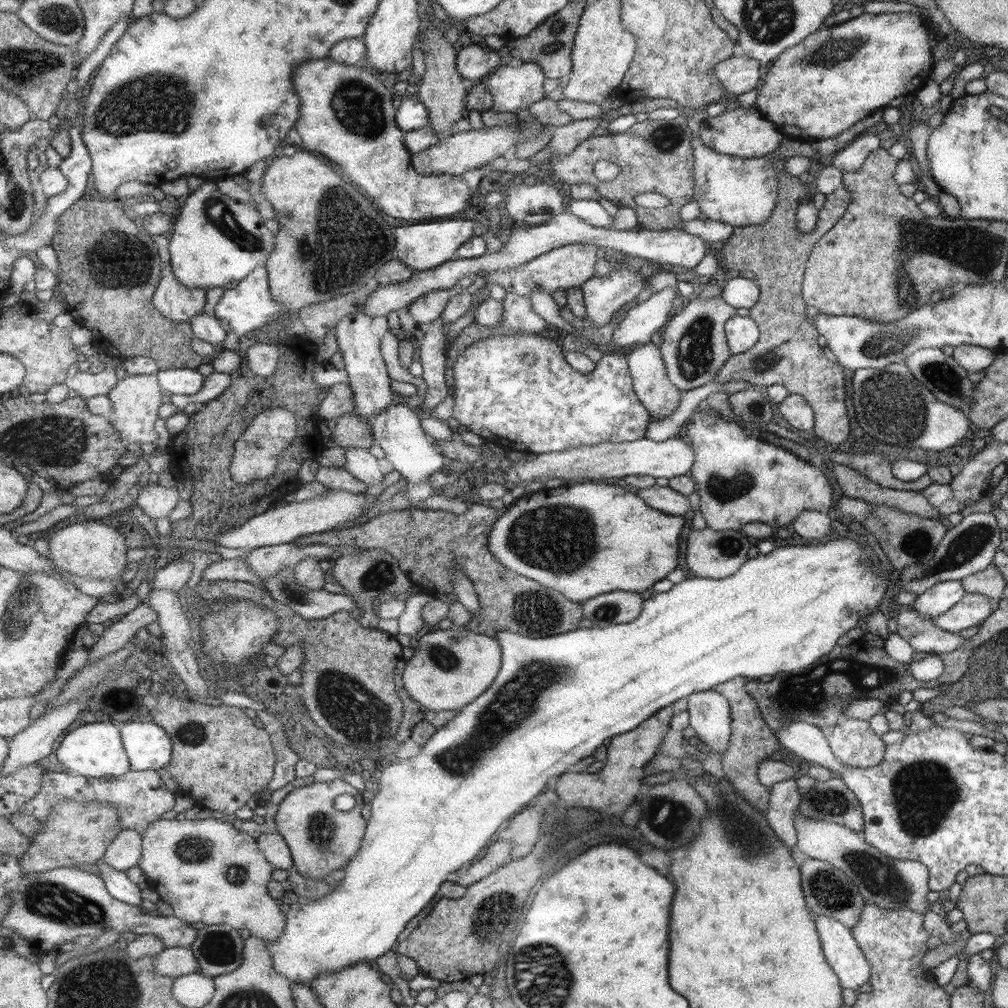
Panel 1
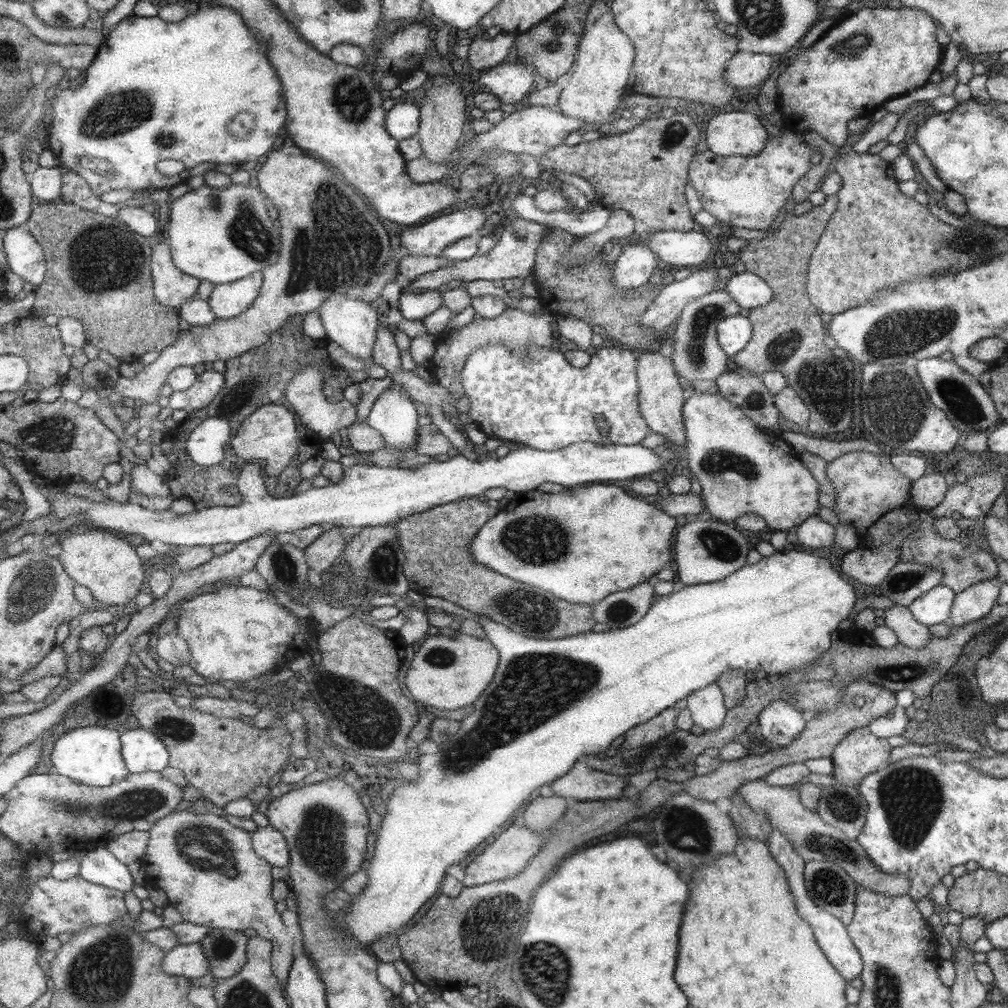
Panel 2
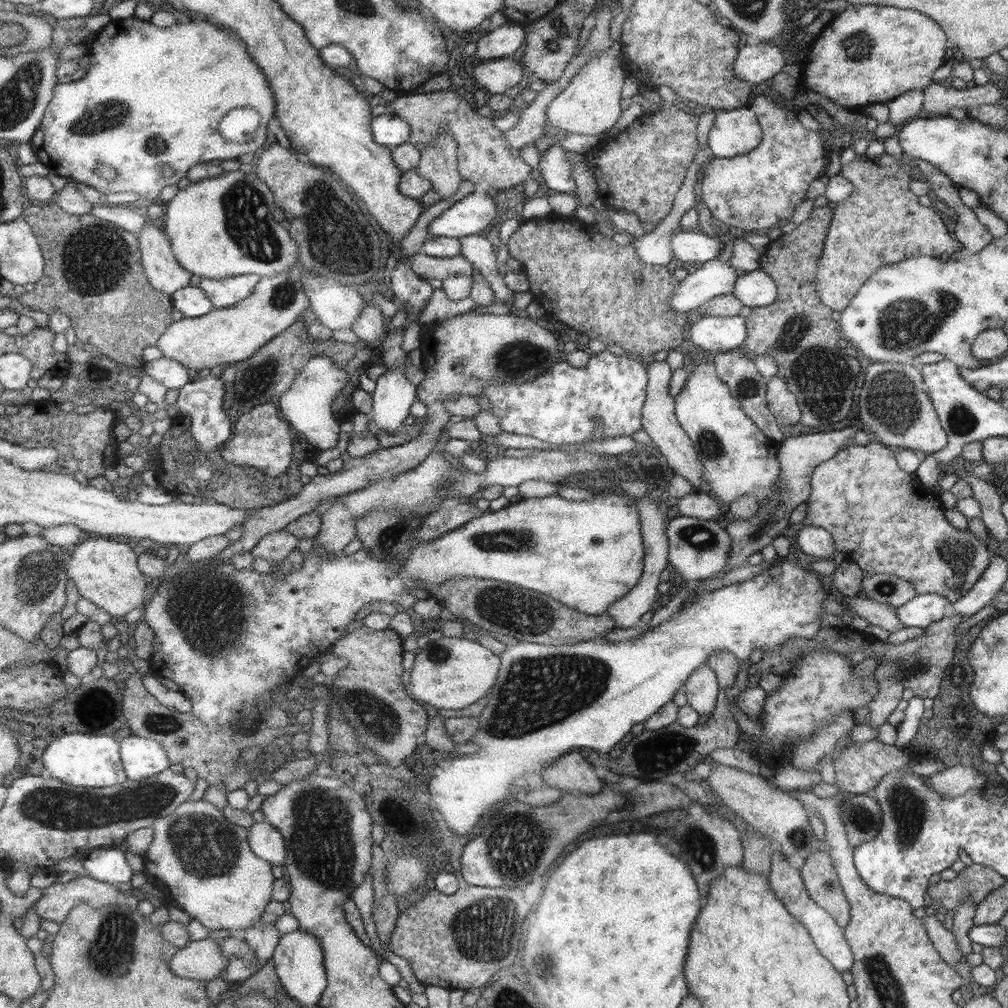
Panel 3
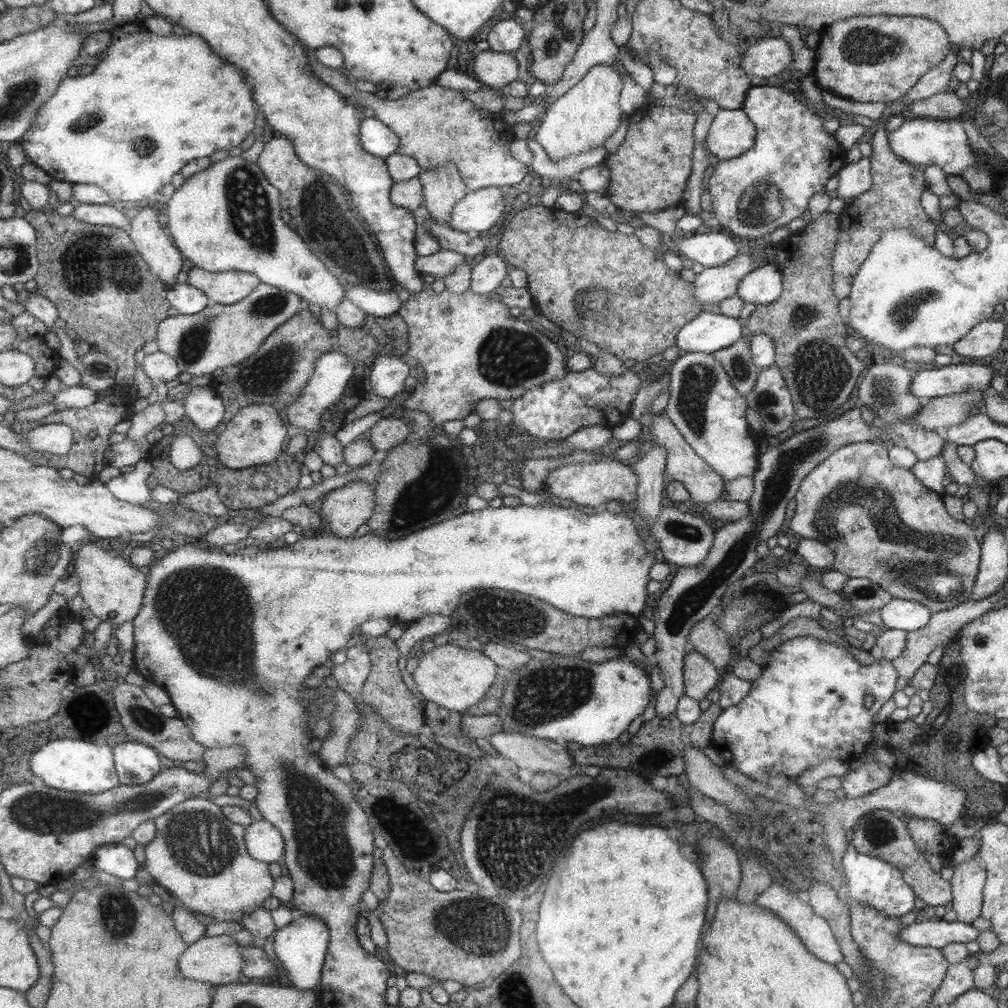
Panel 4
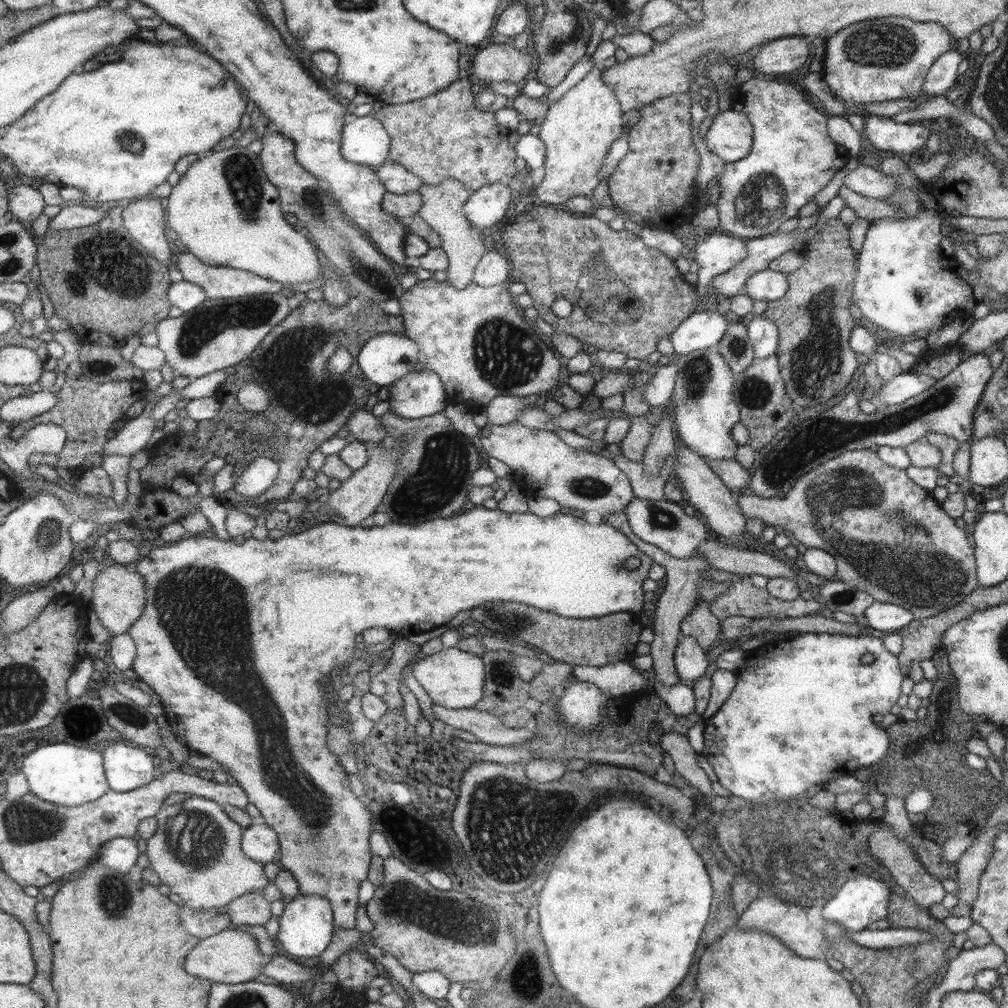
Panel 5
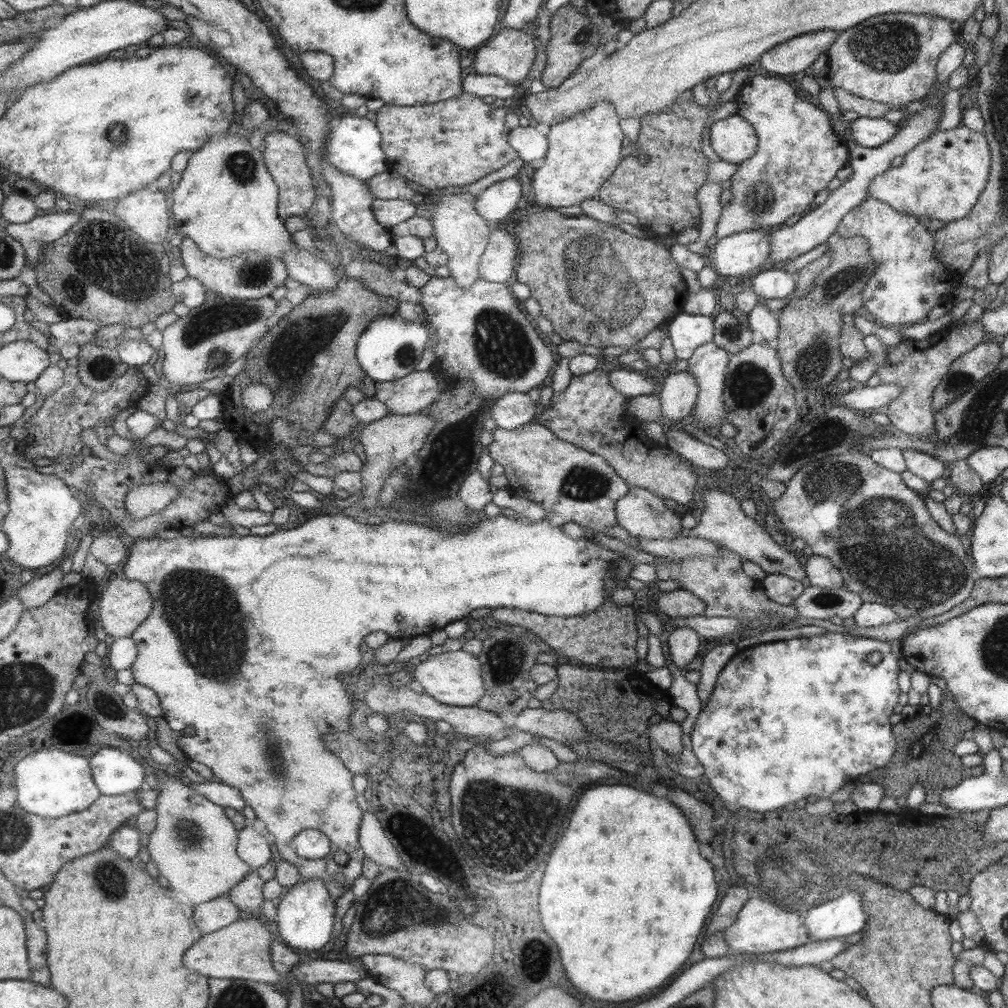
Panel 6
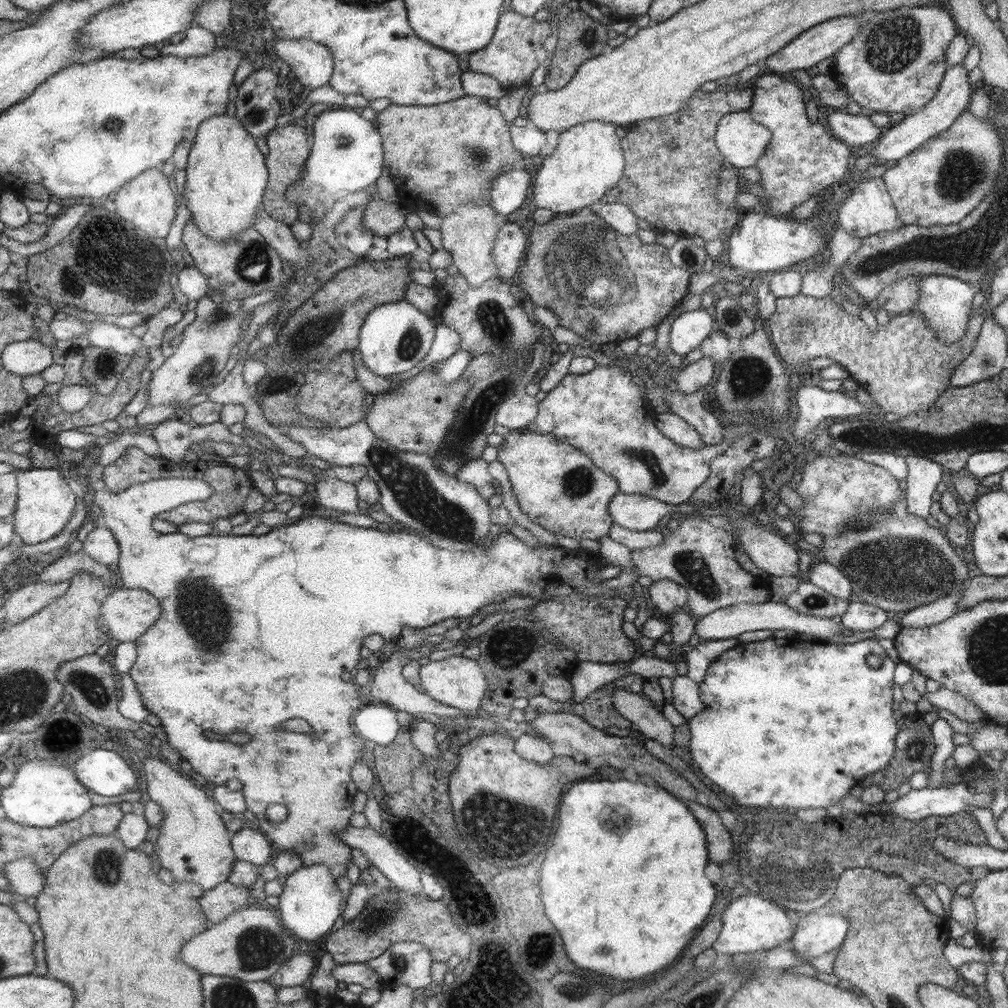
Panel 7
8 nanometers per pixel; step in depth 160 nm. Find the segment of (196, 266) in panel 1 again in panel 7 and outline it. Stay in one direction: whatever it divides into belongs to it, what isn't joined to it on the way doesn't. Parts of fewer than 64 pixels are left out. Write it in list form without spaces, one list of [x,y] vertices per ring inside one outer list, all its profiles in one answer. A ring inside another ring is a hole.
[[[236,115],[205,120],[186,169],[183,192],[191,212],[189,222],[195,221],[211,240],[229,240],[243,234],[258,219],[256,214],[264,206],[269,178],[265,154]]]

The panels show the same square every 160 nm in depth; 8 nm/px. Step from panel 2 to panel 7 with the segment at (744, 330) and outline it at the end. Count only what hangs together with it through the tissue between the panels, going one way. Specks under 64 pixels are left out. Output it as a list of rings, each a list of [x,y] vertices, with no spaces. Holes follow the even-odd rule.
[[[703,308],[683,311],[671,321],[669,350],[682,359],[687,352],[700,347],[704,338],[714,329],[714,320]]]

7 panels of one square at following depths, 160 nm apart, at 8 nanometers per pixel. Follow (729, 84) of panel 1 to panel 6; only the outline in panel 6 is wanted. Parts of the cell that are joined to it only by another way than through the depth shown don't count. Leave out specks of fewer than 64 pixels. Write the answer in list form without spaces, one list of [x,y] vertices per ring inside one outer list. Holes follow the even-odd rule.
[[[823,29],[790,38],[761,54],[759,66],[775,76],[803,72],[810,68],[819,54],[827,52],[838,33]]]

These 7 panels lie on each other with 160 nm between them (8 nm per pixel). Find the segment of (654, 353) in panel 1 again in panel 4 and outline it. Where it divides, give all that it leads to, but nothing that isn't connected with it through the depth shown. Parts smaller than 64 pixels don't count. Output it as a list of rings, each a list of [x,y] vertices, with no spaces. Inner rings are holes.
[[[663,412],[653,414],[653,423],[651,423],[646,430],[651,434],[653,442],[666,450],[665,474],[671,476],[671,480],[680,482],[683,488],[689,493],[689,500],[693,502],[709,504],[714,500],[719,500],[723,490],[723,479],[720,477],[720,474],[717,474],[716,471],[684,441],[683,435],[676,429],[676,426],[673,426],[673,423],[666,416],[659,417],[659,415],[662,414]]]

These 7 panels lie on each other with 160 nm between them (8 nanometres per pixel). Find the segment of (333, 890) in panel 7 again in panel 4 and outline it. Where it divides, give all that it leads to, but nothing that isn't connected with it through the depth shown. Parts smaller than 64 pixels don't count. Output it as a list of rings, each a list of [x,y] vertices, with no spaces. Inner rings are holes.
[[[299,909],[292,911],[293,920],[290,924],[273,934],[275,953],[285,969],[292,986],[301,990],[311,990],[321,984],[322,972],[326,963],[332,941],[332,930],[317,915],[302,913]]]

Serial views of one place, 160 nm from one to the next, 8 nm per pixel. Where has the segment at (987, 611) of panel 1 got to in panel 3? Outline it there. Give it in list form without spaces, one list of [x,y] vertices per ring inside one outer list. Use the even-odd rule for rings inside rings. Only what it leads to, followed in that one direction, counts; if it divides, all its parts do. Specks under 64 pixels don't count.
[[[995,555],[977,580],[976,586],[973,586],[972,590],[963,595],[959,601],[953,603],[950,611],[965,618],[974,615],[990,604],[991,598],[997,594],[1005,579],[1007,579],[1007,562],[999,555]]]

